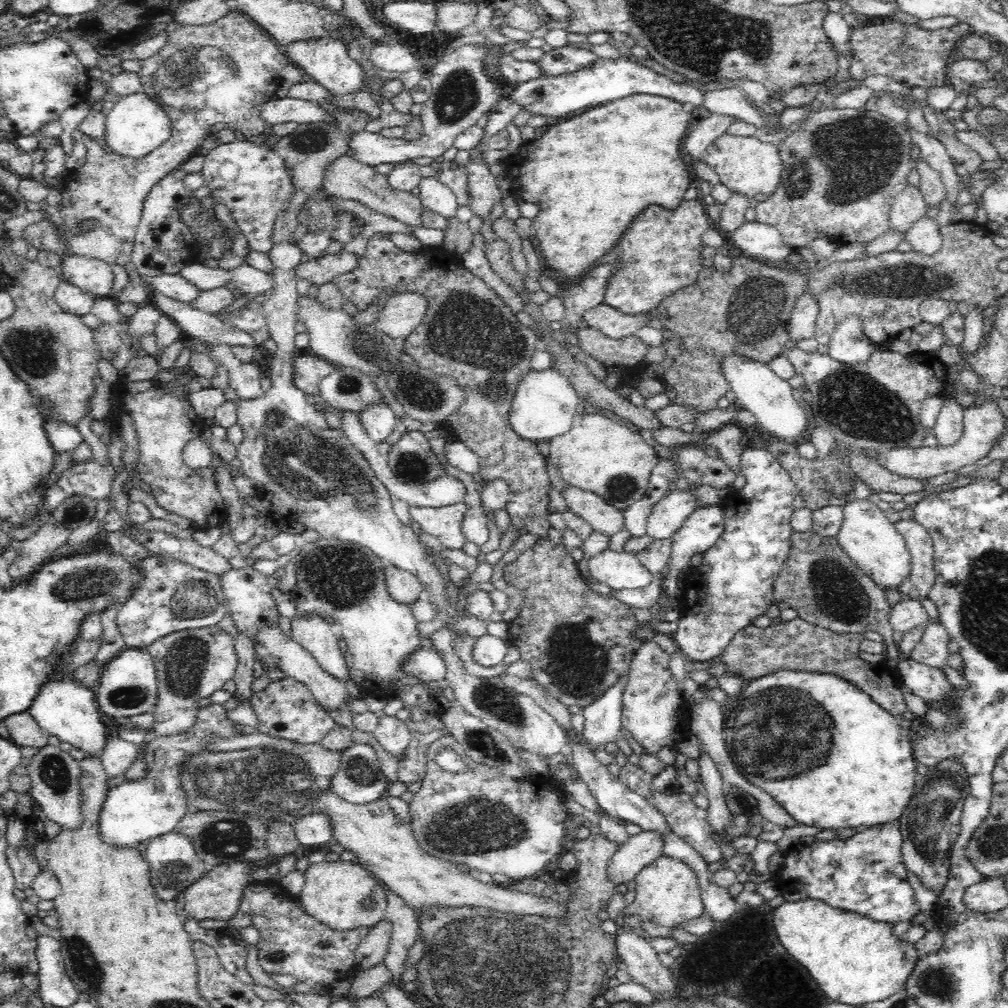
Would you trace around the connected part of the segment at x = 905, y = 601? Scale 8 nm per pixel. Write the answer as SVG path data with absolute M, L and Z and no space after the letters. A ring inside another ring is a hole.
M904 595L898 604L892 607L889 624L894 632L905 633L912 628L925 625L930 620L920 601L918 598Z

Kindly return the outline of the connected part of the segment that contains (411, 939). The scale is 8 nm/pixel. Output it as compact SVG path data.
M388 890L387 892L387 905L385 906L385 919L393 926L393 935L388 948L388 952L383 960L383 963L387 966L390 971L390 985L394 985L402 988L404 982L400 979L404 971L406 970L405 963L406 957L410 952L411 946L417 942L418 936L418 922L416 918L416 911L414 908L408 907L408 904L404 902L402 897L396 895L396 893Z

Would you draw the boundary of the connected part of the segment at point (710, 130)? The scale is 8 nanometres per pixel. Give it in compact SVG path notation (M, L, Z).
M711 114L708 118L700 119L698 128L692 130L684 138L684 150L690 154L692 159L700 159L701 154L706 152L720 136L723 136L728 130L730 124L734 124L737 119L732 117Z

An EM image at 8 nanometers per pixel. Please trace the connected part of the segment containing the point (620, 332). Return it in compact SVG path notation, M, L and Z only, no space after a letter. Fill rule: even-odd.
M604 302L583 314L583 320L589 327L595 328L608 338L614 339L632 335L638 328L642 328L648 319L648 312L638 314L638 316L628 316Z

